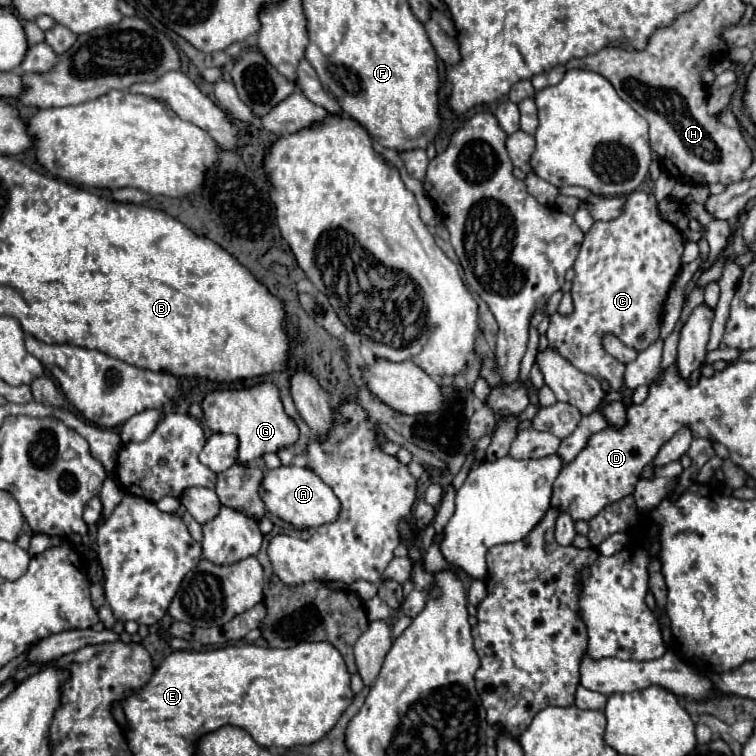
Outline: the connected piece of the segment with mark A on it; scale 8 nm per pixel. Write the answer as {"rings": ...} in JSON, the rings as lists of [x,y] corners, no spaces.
{"rings":[[[279,466],[269,470],[261,484],[261,496],[271,514],[299,528],[317,528],[335,522],[341,512],[341,502],[333,494],[331,486],[327,486],[313,470],[299,466]]]}

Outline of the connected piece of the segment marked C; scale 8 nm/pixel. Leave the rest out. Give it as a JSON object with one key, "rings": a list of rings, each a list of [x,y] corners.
{"rings":[[[641,190],[627,194],[619,218],[613,218],[607,222],[601,222],[601,220],[593,222],[593,226],[585,234],[581,252],[573,266],[575,278],[573,278],[571,296],[573,296],[575,312],[571,316],[553,314],[549,318],[549,328],[547,328],[549,348],[557,350],[577,370],[591,374],[597,380],[607,380],[613,390],[621,390],[623,402],[627,406],[631,406],[633,390],[625,390],[625,382],[623,382],[625,364],[619,362],[617,358],[613,358],[611,354],[607,354],[601,340],[605,334],[613,334],[625,346],[635,348],[639,352],[639,350],[649,348],[659,338],[659,322],[661,322],[663,304],[667,300],[671,284],[675,282],[679,268],[681,268],[681,254],[683,254],[683,238],[673,224],[669,224],[667,220],[663,220],[659,216],[655,196],[641,192]]]}

